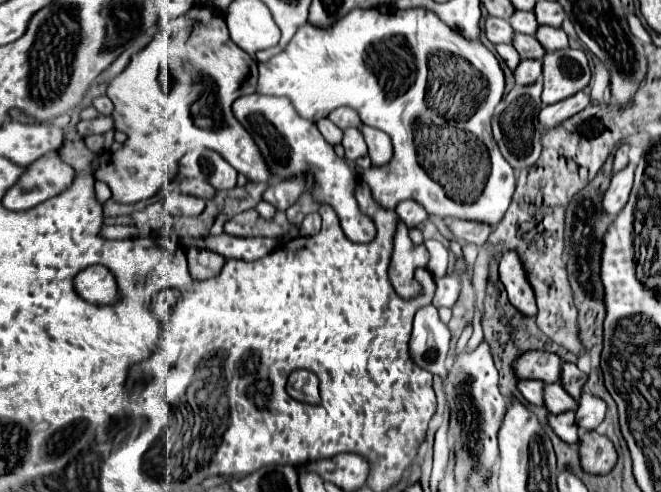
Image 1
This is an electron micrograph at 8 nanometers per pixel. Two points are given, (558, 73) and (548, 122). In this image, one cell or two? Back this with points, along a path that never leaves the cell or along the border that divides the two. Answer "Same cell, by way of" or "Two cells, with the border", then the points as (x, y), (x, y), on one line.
Two cells, with the border (546, 106), (552, 105), (553, 103), (558, 103), (559, 101), (567, 100), (569, 97), (574, 97), (577, 93), (586, 92)

